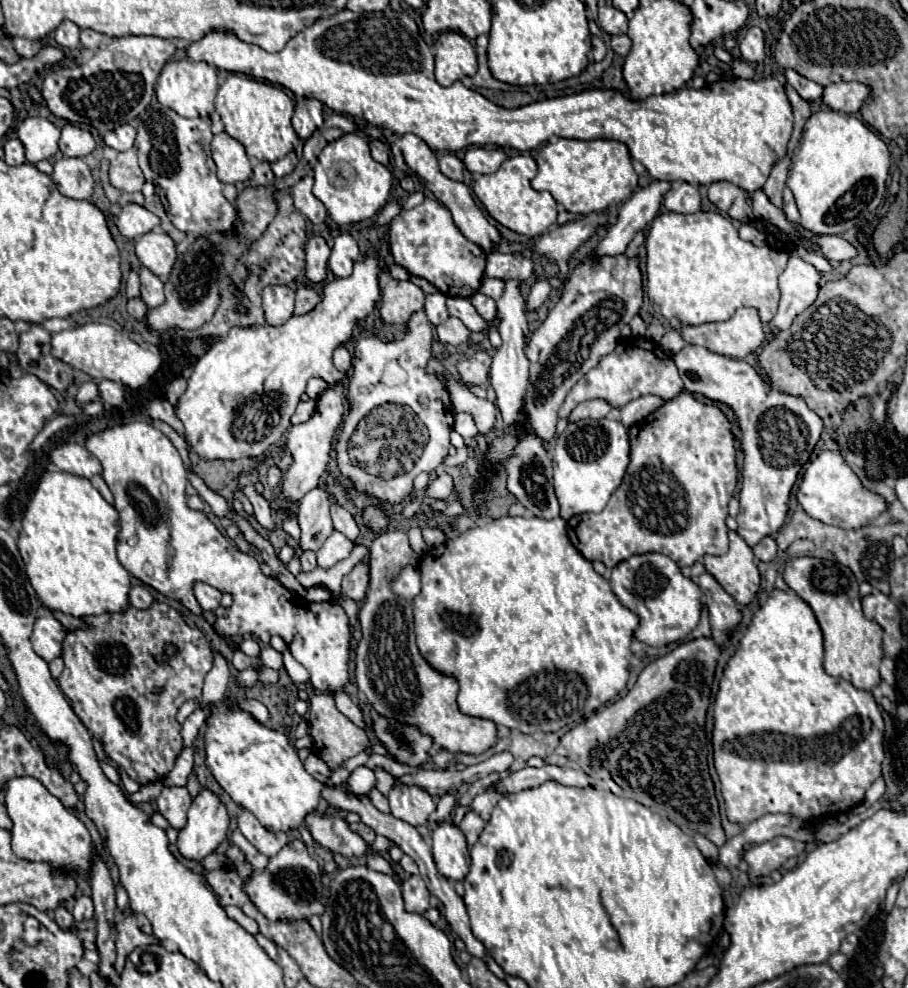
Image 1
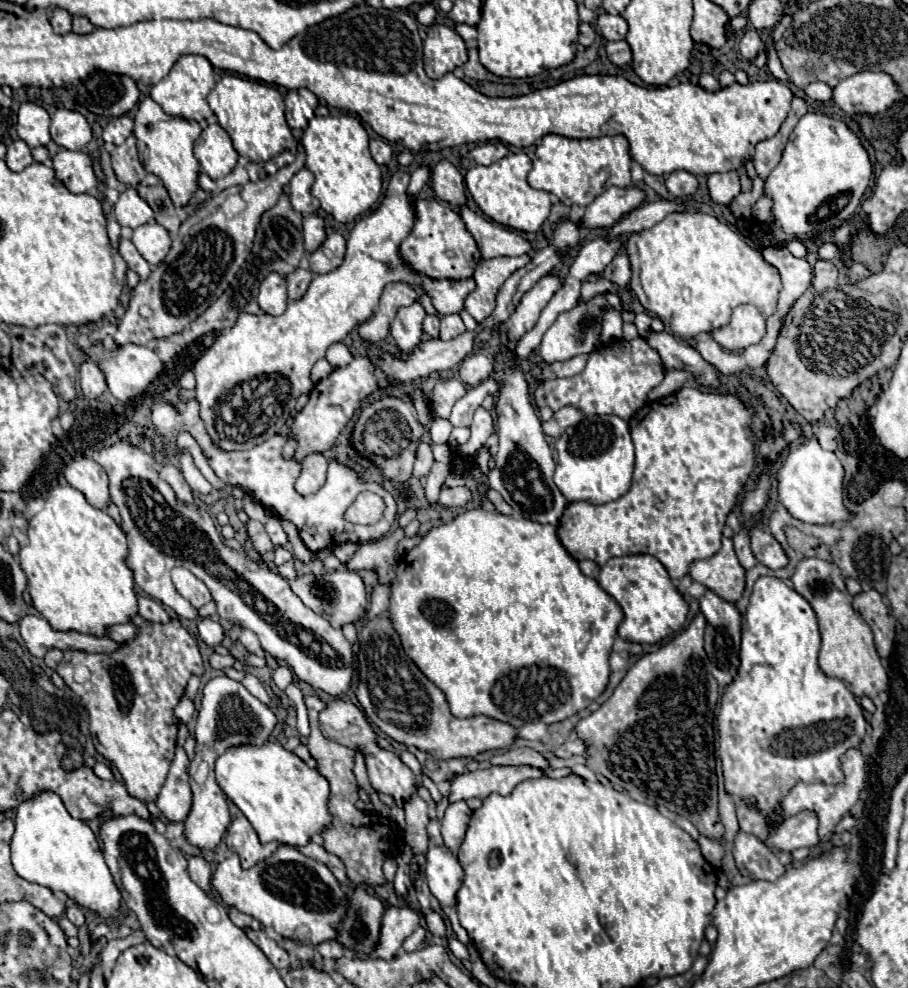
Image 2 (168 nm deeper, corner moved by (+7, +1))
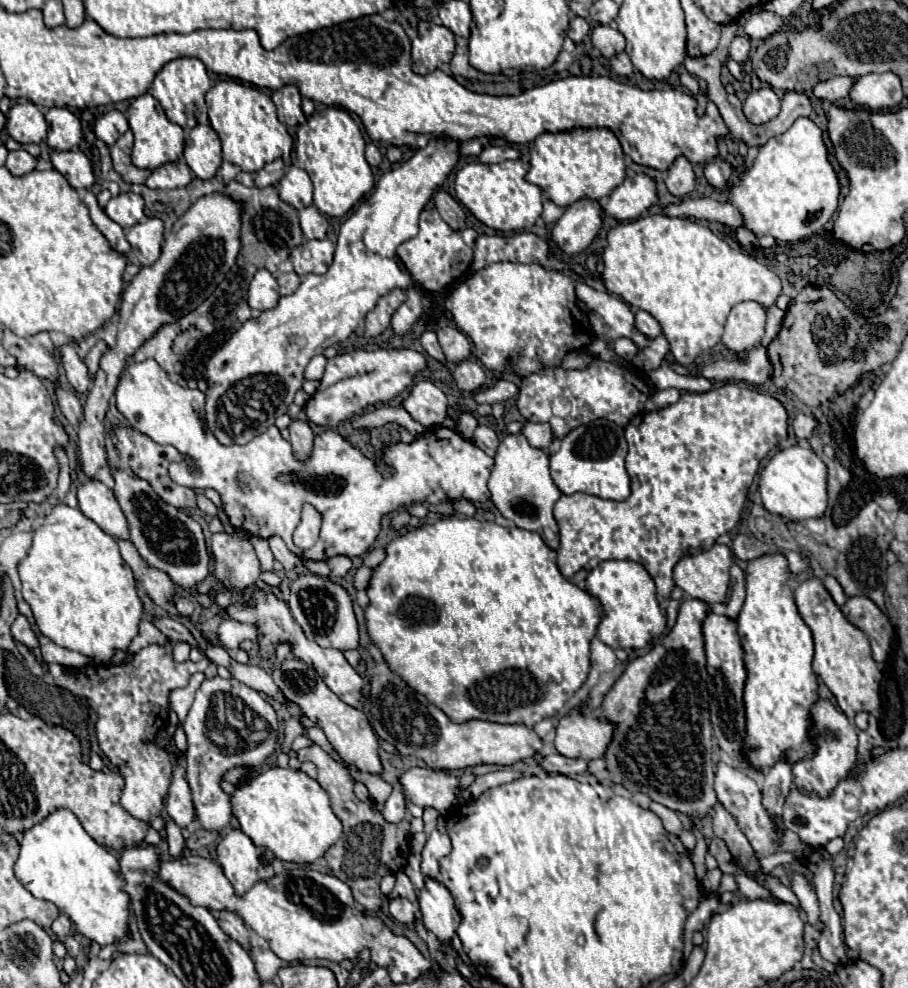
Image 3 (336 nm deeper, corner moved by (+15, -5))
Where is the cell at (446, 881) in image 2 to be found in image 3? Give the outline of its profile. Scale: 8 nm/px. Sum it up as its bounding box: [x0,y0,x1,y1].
[418,880,460,942]

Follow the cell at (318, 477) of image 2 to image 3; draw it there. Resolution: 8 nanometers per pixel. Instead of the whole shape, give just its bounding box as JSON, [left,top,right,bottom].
[288,420,314,460]

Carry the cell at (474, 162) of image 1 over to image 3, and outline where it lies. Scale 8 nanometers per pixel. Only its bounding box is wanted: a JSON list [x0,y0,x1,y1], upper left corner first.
[480,142,520,164]

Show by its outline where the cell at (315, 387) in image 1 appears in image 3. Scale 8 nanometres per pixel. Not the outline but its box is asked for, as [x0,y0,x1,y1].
[304,354,326,380]

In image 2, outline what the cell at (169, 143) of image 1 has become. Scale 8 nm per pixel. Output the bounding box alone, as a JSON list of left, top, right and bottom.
[134,96,202,208]

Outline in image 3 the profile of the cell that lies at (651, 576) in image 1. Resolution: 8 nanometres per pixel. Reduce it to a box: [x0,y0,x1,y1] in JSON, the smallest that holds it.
[586,560,666,648]

